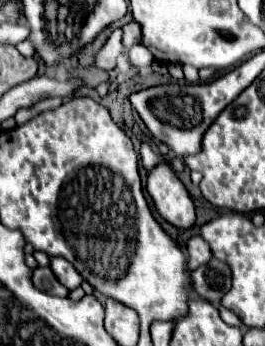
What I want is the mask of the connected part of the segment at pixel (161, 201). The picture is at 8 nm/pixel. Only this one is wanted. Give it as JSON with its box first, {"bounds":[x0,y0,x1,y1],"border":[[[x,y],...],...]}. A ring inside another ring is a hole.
{"bounds":[147,162,195,228],"border":[[[161,162],[149,172],[147,192],[151,194],[157,212],[173,226],[189,228],[195,224],[193,200],[171,164]]]}

